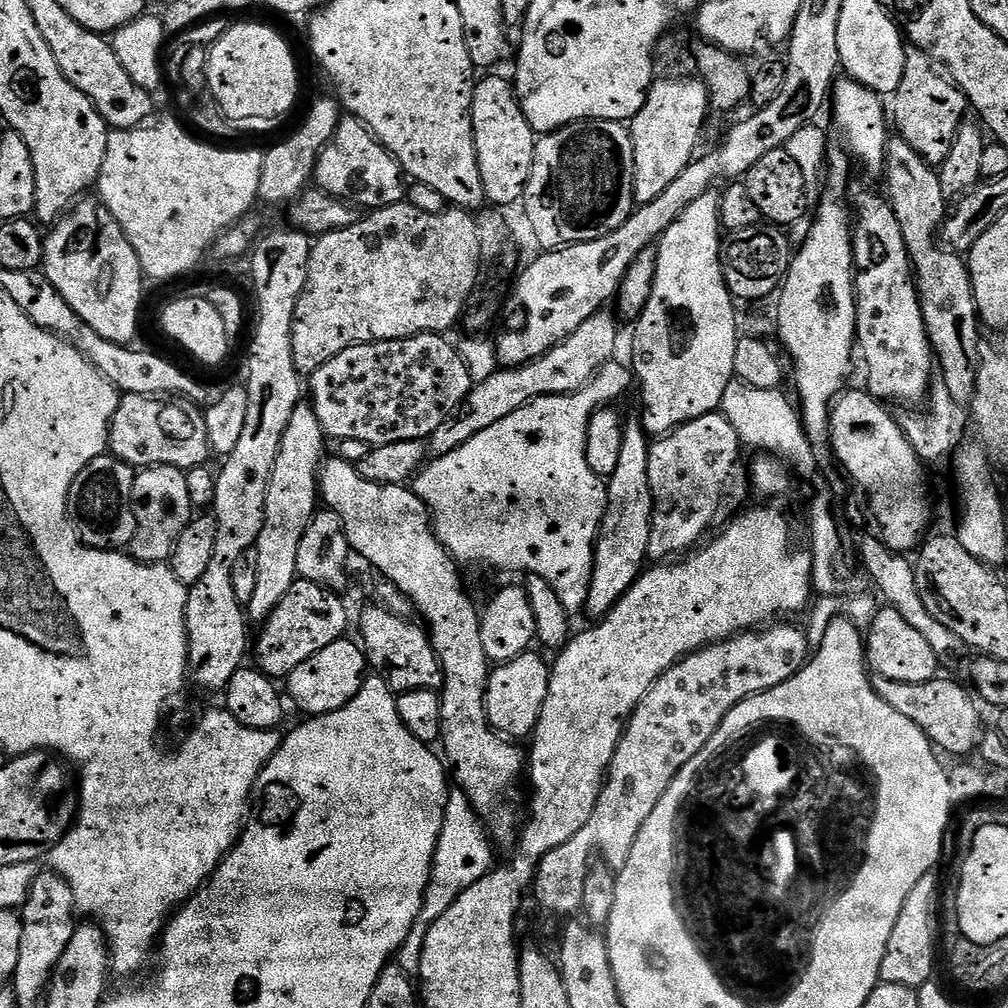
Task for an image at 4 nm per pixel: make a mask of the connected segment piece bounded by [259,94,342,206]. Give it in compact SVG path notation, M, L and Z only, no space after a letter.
M328 94L321 100L314 101L308 117L301 122L300 129L289 140L284 140L264 152L259 199L268 204L288 206L296 197L301 196L313 179L320 151L334 138L341 119L342 109L335 95Z

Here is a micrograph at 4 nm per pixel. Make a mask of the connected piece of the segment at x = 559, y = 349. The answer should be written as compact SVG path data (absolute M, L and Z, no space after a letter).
M608 310L596 312L586 322L582 322L582 326L578 326L574 334L567 336L546 355L539 356L520 368L500 368L484 381L473 383L472 389L466 394L464 401L452 411L450 418L446 418L446 422L442 422L442 426L438 426L438 430L434 430L434 434L428 437L427 455L435 458L458 450L463 444L470 442L474 434L482 434L482 430L494 426L494 422L502 422L502 418L514 414L514 410L526 406L534 398L578 391L595 376L600 367L617 355L617 317L613 316Z

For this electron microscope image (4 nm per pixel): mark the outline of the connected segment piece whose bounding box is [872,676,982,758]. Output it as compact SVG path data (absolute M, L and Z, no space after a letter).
M876 676L872 680L872 685L883 700L890 702L890 706L898 710L898 714L910 718L910 722L917 724L941 753L949 752L952 756L960 756L956 758L968 758L971 757L968 756L971 752L973 755L979 749L982 735L980 712L976 709L977 701L973 693L967 687L964 689L962 685L943 678L925 684L915 684L890 682L881 676Z

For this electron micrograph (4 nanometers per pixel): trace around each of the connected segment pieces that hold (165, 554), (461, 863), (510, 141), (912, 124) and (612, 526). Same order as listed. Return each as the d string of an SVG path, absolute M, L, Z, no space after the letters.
M158 465L137 471L132 491L132 513L136 519L136 539L130 545L131 555L145 564L171 561L182 530L194 519L190 486L185 469Z
M459 790L449 791L448 805L444 811L444 826L432 859L432 877L428 879L428 888L424 892L424 908L418 914L406 942L398 953L398 966L403 972L419 973L424 939L430 925L442 918L442 914L446 914L446 910L450 910L450 906L454 906L458 897L470 890L474 882L478 882L492 871L492 844L487 835L489 836L489 833L486 831L485 821L480 813L473 809L467 796Z
M488 74L485 80L475 81L476 89L472 95L474 146L487 203L492 206L508 206L518 198L524 198L534 166L538 133L532 129L530 122L526 122L526 114L522 114L513 81L492 75L496 74Z
M912 46L907 49L902 84L890 104L890 116L899 139L906 141L926 163L938 166L946 162L946 154L954 146L960 125L965 123L964 111L970 105L961 88L957 88L947 75L942 74L935 60L926 52Z
M639 419L628 420L624 426L624 437L622 438L622 451L618 457L618 467L614 469L614 474L607 477L608 486L608 505L604 511L604 520L600 523L600 535L596 537L596 554L594 556L594 566L592 567L592 577L590 578L590 590L588 591L588 603L586 612L596 616L592 618L603 618L611 612L612 607L626 594L626 590L630 590L630 586L634 586L634 582L640 577L640 573L645 571L646 563L649 559L648 547L650 546L650 530L652 529L652 491L650 490L650 437L644 431L644 425Z

